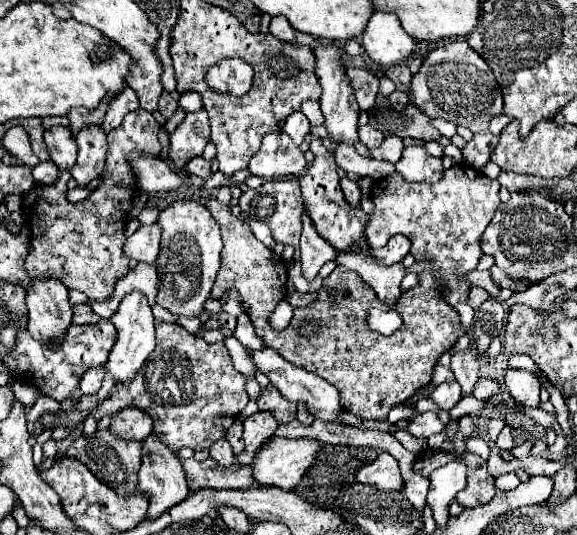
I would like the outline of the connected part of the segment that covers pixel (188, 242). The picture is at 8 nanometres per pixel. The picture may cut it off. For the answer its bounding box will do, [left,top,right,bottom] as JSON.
[156,200,220,316]

